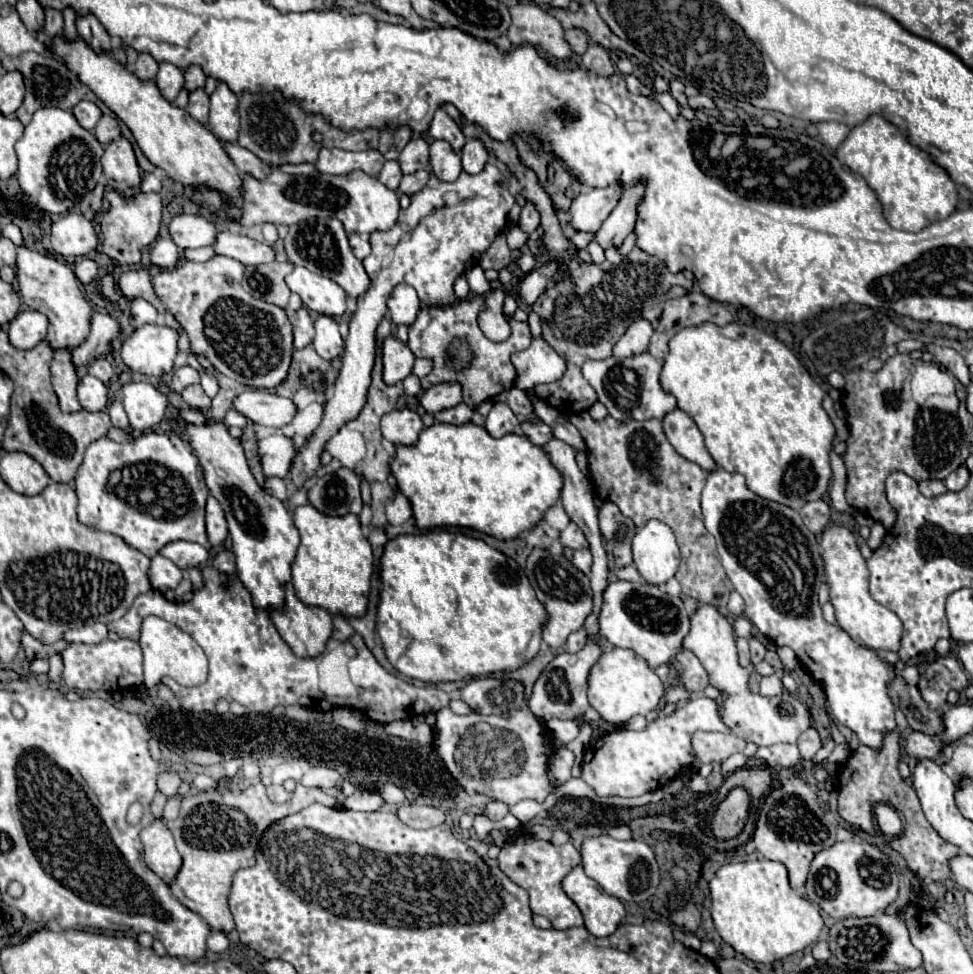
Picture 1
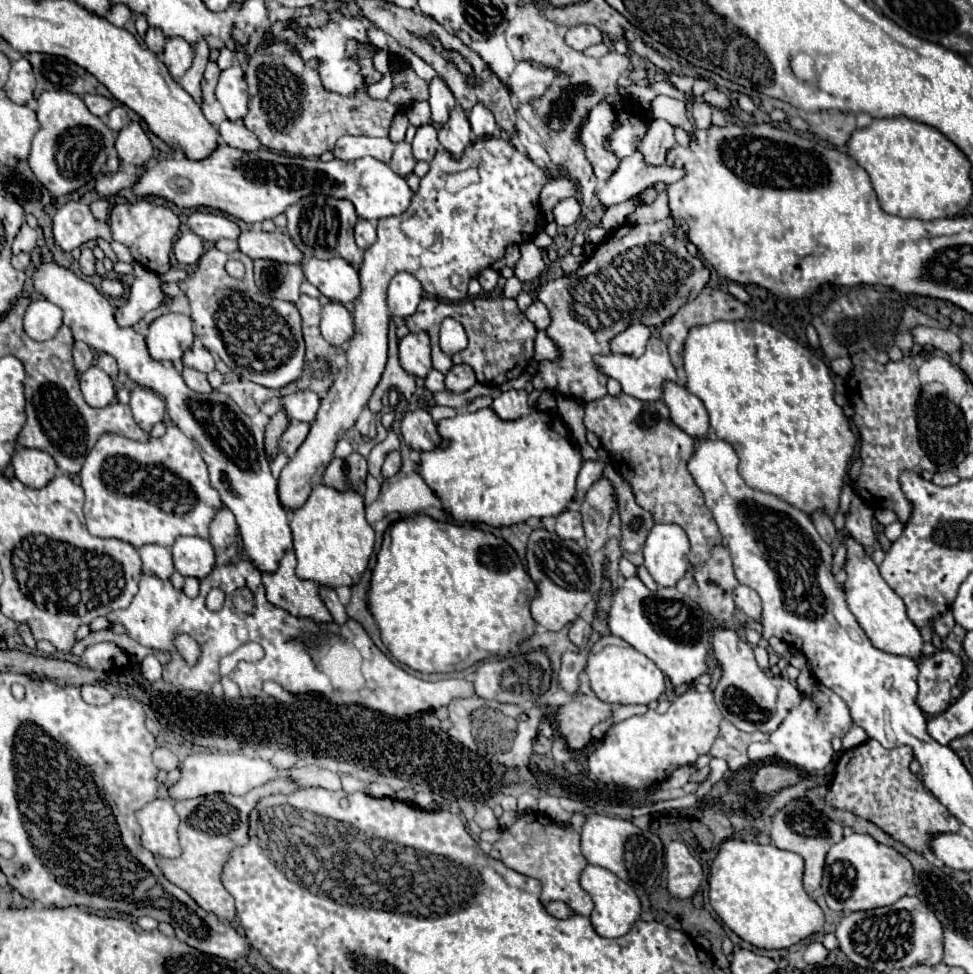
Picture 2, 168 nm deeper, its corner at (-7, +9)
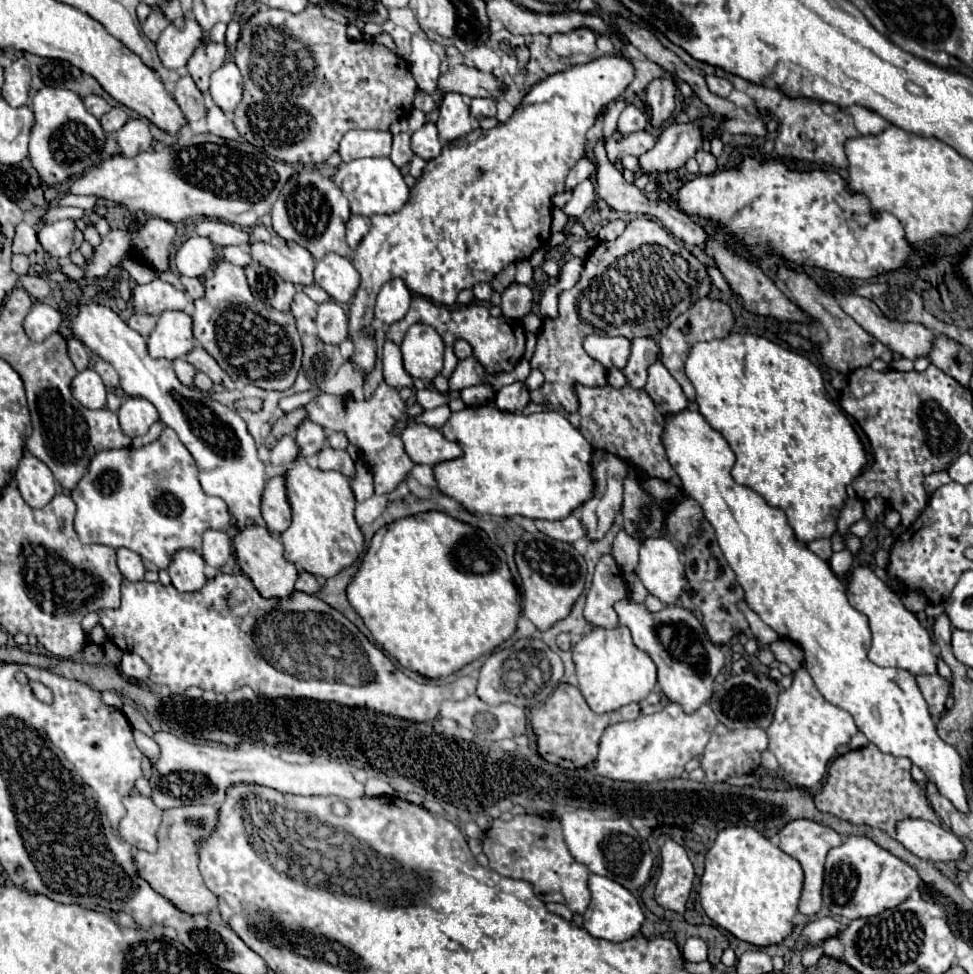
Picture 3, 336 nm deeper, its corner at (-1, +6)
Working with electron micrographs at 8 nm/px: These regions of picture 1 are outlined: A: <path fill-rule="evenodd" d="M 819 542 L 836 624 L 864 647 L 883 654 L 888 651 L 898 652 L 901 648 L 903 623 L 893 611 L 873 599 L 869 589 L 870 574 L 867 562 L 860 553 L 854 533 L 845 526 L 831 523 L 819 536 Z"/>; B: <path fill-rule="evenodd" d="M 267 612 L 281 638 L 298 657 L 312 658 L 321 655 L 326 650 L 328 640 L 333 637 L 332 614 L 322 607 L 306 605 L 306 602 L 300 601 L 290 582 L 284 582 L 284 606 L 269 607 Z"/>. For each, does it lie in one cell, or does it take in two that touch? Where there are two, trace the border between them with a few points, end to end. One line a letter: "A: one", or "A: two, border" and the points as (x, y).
A: one
B: one

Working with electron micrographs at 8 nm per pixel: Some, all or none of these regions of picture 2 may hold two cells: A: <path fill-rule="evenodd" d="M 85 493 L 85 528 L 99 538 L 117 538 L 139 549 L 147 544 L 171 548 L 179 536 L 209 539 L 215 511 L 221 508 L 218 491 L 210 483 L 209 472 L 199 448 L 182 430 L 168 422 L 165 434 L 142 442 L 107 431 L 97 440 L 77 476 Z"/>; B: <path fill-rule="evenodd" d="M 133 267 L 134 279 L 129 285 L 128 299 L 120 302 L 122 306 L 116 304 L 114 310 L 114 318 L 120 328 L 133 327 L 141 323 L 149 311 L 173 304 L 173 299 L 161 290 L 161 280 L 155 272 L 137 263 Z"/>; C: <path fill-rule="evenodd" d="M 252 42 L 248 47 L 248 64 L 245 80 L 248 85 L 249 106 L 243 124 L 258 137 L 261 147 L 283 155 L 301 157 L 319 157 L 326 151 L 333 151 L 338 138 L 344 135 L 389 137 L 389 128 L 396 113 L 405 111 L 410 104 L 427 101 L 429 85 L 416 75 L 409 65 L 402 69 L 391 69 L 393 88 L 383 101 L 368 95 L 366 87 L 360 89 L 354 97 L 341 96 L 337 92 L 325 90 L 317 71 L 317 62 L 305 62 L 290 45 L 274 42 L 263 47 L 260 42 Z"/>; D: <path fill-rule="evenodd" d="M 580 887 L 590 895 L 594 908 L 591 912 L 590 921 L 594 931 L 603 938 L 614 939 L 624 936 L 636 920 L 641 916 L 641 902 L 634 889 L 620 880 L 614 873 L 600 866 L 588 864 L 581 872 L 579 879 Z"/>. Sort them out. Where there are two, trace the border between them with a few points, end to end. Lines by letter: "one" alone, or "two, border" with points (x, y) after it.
A: one
B: one
C: one
D: one

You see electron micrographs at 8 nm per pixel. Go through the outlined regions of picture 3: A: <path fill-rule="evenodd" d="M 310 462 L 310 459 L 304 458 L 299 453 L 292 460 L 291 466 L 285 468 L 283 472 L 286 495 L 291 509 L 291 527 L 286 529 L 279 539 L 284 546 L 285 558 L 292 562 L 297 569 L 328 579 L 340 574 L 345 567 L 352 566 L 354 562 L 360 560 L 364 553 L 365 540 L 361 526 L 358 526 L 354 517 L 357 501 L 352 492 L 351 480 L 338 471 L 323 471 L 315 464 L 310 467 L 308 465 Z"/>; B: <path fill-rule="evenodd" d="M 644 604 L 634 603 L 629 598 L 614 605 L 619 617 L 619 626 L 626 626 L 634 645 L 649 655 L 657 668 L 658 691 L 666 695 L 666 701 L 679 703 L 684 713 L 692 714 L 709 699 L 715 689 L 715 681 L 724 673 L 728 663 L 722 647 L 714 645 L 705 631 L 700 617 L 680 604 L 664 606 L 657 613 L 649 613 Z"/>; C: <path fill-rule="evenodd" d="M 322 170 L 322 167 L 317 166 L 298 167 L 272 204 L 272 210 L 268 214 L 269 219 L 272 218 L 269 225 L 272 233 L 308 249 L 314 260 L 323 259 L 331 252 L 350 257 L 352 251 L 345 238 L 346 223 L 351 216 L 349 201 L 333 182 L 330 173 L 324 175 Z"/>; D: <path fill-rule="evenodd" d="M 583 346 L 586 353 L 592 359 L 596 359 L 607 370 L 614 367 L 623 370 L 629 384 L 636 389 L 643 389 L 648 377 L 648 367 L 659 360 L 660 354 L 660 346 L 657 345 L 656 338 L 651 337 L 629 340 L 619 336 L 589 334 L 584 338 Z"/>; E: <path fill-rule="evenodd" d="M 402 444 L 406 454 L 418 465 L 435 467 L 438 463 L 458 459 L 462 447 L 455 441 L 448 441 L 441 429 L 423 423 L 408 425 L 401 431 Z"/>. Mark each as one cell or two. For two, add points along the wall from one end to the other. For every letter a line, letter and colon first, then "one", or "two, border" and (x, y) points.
A: one
B: one
C: one
D: two, border (631, 340), (630, 352), (623, 369)
E: one

